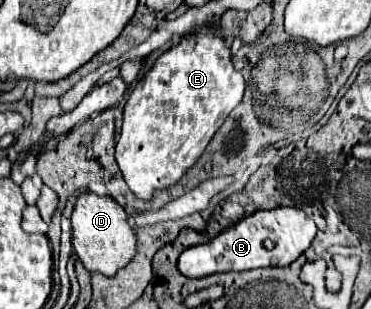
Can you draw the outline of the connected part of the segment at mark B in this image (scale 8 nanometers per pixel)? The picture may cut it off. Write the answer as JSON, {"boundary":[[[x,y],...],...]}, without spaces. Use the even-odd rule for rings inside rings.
{"boundary":[[[273,208],[273,210],[259,210],[251,216],[241,218],[229,230],[223,230],[207,244],[197,244],[187,248],[179,256],[179,270],[185,276],[201,278],[215,272],[229,272],[229,270],[251,270],[251,268],[273,268],[273,266],[289,266],[295,262],[313,242],[317,230],[315,222],[299,208]],[[265,240],[273,240],[273,248],[267,250],[263,246]]]}

